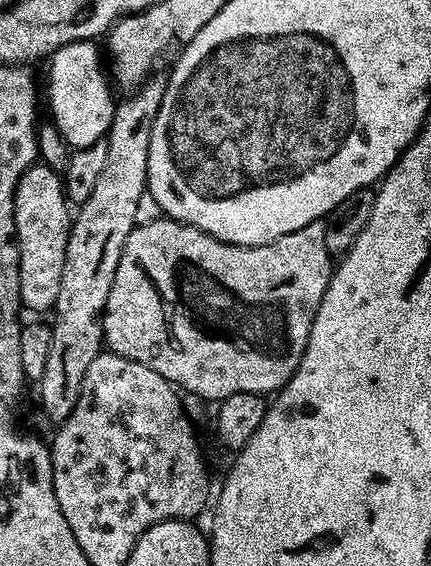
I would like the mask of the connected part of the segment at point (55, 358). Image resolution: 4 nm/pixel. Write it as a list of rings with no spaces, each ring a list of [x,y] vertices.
[[[159,74],[148,75],[134,93],[128,94],[131,95],[128,99],[120,98],[116,102],[113,121],[105,136],[109,145],[109,153],[105,157],[105,169],[101,169],[101,177],[97,177],[97,185],[93,185],[93,193],[89,193],[85,202],[78,204],[73,215],[69,241],[65,245],[65,269],[61,269],[61,293],[57,293],[57,301],[53,308],[55,323],[50,324],[49,358],[45,365],[45,373],[41,373],[37,381],[39,403],[55,425],[66,423],[69,413],[73,413],[73,405],[77,405],[77,397],[81,393],[81,381],[85,377],[85,369],[93,365],[93,361],[105,347],[103,310],[107,304],[109,289],[113,285],[113,277],[117,273],[117,265],[121,261],[121,253],[125,249],[125,241],[131,230],[137,226],[135,222],[137,201],[141,201],[141,197],[147,191],[151,130],[153,121],[161,109],[168,80],[166,74]]]

